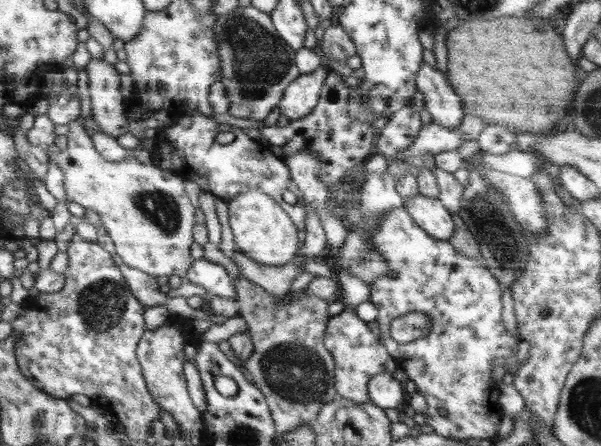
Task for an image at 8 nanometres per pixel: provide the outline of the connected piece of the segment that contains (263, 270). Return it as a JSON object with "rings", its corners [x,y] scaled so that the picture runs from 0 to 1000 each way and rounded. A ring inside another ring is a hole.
{"rings":[[[391,554],[388,585],[406,623],[424,632],[449,659],[474,661],[483,652],[486,630],[504,610],[502,592],[509,587],[509,578],[496,561],[479,592],[463,596],[433,592],[406,572],[399,556]]]}

